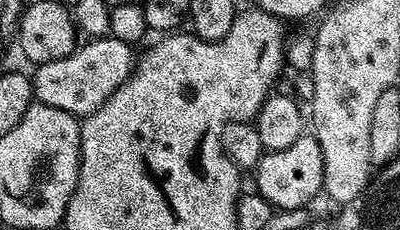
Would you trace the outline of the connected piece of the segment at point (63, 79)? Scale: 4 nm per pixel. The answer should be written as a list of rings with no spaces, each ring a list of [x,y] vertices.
[[[108,35],[78,46],[72,54],[58,61],[38,64],[32,74],[33,96],[36,102],[63,109],[84,117],[94,112],[127,79],[135,66],[132,46]]]

